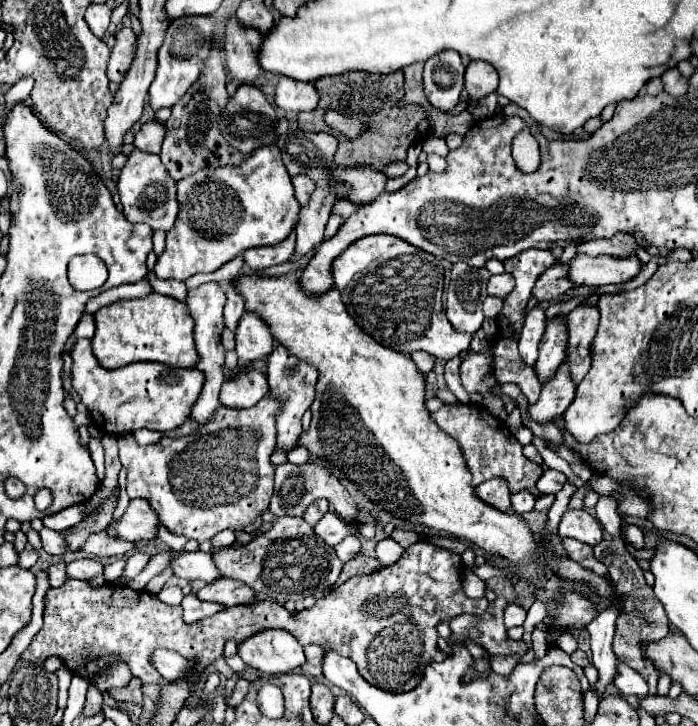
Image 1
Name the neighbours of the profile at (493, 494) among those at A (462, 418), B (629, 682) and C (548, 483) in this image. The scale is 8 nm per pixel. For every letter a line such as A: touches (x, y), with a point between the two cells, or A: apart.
A: touches (497, 477)
B: apart
C: apart

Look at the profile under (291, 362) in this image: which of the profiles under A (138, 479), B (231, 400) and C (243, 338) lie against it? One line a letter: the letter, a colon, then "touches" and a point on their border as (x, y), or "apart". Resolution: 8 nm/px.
A: touches (275, 418)
B: touches (267, 384)
C: touches (271, 352)

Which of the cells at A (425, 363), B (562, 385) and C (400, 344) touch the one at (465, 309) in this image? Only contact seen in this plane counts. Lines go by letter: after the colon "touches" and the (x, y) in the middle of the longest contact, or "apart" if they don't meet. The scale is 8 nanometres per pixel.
A: apart
B: apart
C: touches (446, 315)

